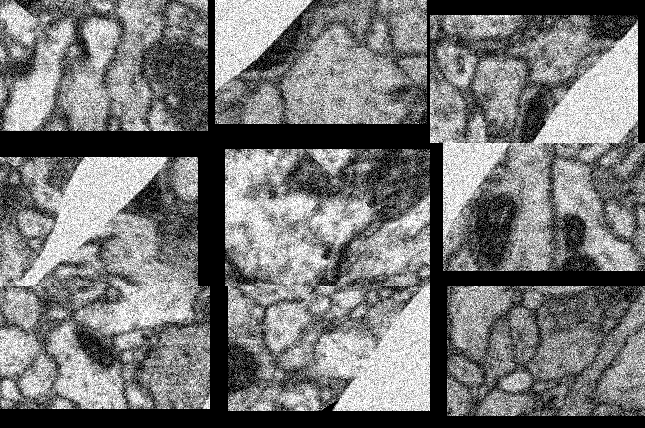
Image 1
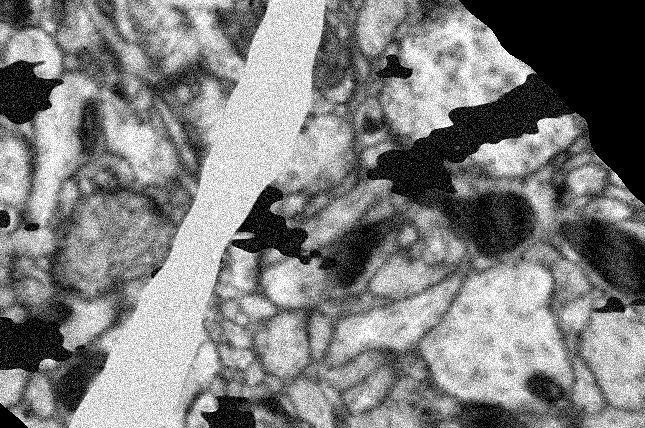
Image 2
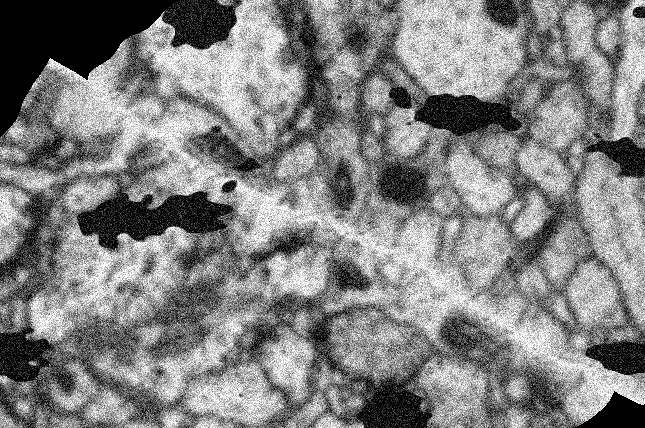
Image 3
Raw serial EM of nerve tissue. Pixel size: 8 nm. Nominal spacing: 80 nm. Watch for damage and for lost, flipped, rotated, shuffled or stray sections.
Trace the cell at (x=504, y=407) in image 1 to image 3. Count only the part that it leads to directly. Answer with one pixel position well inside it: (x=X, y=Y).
(x=536, y=214)

